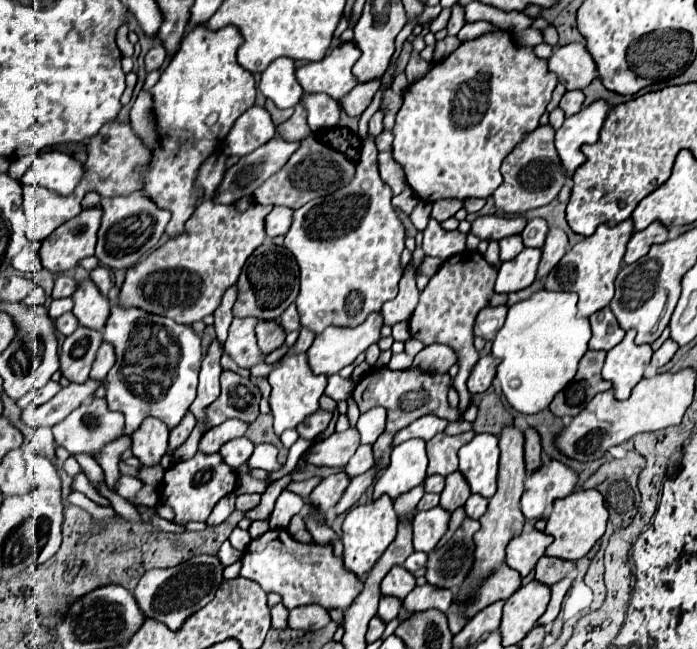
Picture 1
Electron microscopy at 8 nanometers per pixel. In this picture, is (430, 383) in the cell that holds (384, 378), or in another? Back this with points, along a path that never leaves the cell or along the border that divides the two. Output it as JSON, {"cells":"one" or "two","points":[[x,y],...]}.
{"cells":"one","points":[[408,385],[425,377]]}

